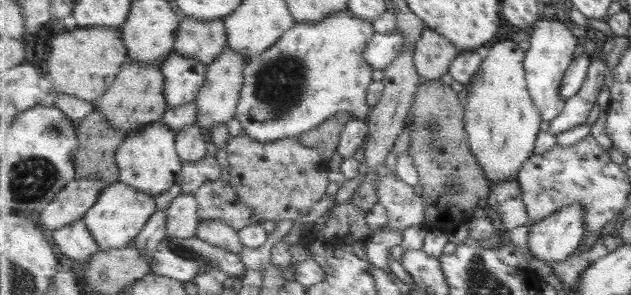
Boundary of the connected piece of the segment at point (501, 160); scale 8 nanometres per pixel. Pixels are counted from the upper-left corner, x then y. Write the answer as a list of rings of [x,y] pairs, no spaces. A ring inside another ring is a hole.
[[[499,41],[484,54],[479,73],[465,86],[465,127],[470,147],[492,184],[517,179],[525,161],[534,154],[542,117],[526,83],[526,51],[514,41]]]

